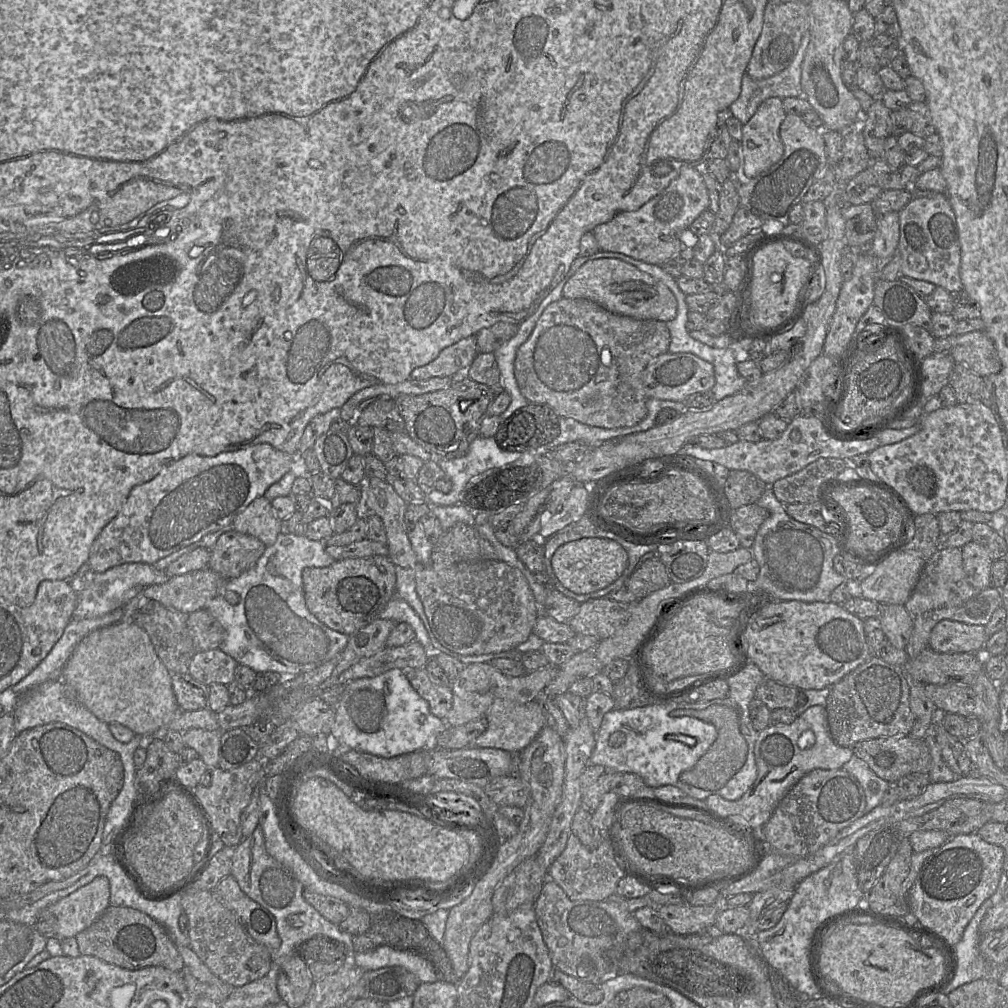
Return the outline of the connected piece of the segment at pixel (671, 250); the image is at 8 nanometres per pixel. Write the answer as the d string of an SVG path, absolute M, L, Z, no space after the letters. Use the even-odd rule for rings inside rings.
M681 167L679 175L659 194L635 211L616 214L610 221L597 225L593 233L599 251L618 252L652 265L661 265L687 248L679 239L680 233L709 207L709 195L703 177L694 167Z

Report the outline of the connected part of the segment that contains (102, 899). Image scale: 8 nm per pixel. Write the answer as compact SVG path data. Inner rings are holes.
M96 877L87 885L48 906L40 920L49 923L59 939L72 938L90 927L110 906L110 886L106 877Z

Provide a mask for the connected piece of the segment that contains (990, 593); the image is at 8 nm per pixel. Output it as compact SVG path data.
M940 548L927 559L918 582L904 604L913 622L912 634L905 648L908 658L914 659L929 648L931 631L940 621L953 620L968 625L985 626L1002 605L1001 589L992 586L977 589L968 582L961 548Z

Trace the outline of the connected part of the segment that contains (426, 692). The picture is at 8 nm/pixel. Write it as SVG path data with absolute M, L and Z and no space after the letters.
M424 668L402 671L412 688L428 703L431 714L439 719L445 719L452 707L451 688L433 683Z

